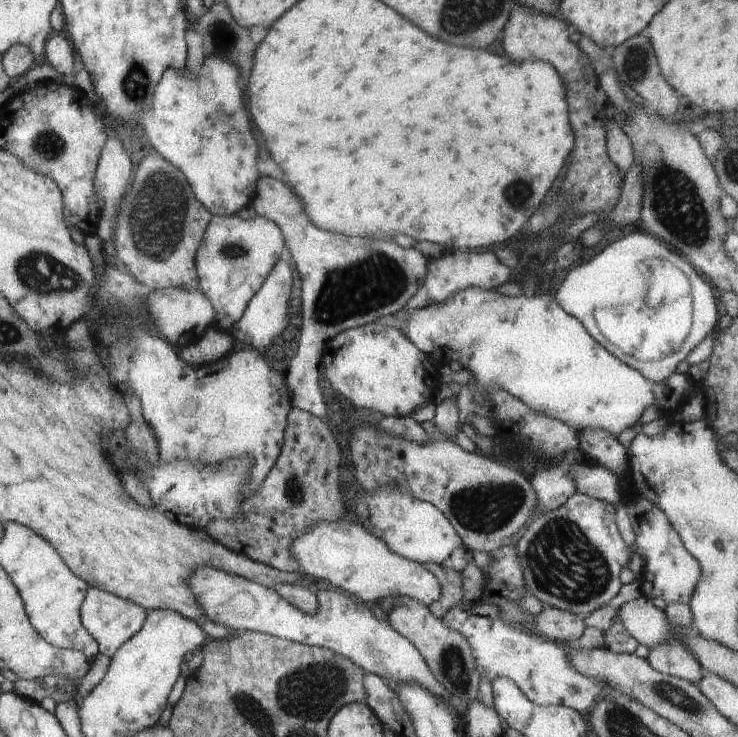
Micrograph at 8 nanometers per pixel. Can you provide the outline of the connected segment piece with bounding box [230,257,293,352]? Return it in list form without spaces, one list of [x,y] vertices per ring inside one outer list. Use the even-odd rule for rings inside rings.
[[[287,257],[278,259],[260,290],[248,303],[244,316],[231,328],[230,334],[236,336],[245,347],[263,352],[270,344],[279,340],[281,332],[288,325],[288,302],[292,292],[292,277],[292,265]]]

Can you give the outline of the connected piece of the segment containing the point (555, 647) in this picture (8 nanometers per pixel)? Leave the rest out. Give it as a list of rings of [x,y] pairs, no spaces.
[[[466,600],[456,603],[441,616],[442,622],[460,633],[470,645],[475,669],[480,676],[488,676],[491,682],[497,678],[512,680],[526,698],[541,707],[562,705],[587,716],[605,683],[576,672],[568,662],[567,646],[552,640],[545,641],[538,634],[530,635],[521,627],[513,627],[502,618],[482,616],[473,612],[472,604]]]

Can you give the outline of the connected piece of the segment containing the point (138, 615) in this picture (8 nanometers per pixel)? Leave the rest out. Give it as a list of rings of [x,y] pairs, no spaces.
[[[89,587],[81,606],[81,622],[90,636],[96,640],[99,652],[112,658],[125,642],[142,630],[147,617],[147,610],[141,606],[96,587]]]

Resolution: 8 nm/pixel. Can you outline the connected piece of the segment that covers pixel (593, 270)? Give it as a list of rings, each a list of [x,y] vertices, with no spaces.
[[[636,231],[606,246],[586,264],[570,268],[555,294],[556,302],[570,316],[579,320],[600,346],[656,384],[668,380],[676,372],[678,363],[686,360],[688,354],[706,338],[707,334],[717,332],[718,320],[722,313],[712,294],[711,282],[678,254],[680,253],[652,234]]]

